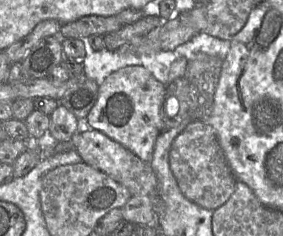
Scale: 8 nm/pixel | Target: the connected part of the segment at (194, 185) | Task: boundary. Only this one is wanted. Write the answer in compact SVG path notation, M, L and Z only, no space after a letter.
M192 121L176 136L171 144L169 164L183 195L203 208L219 208L235 191L237 179L221 148L218 134L205 121Z

